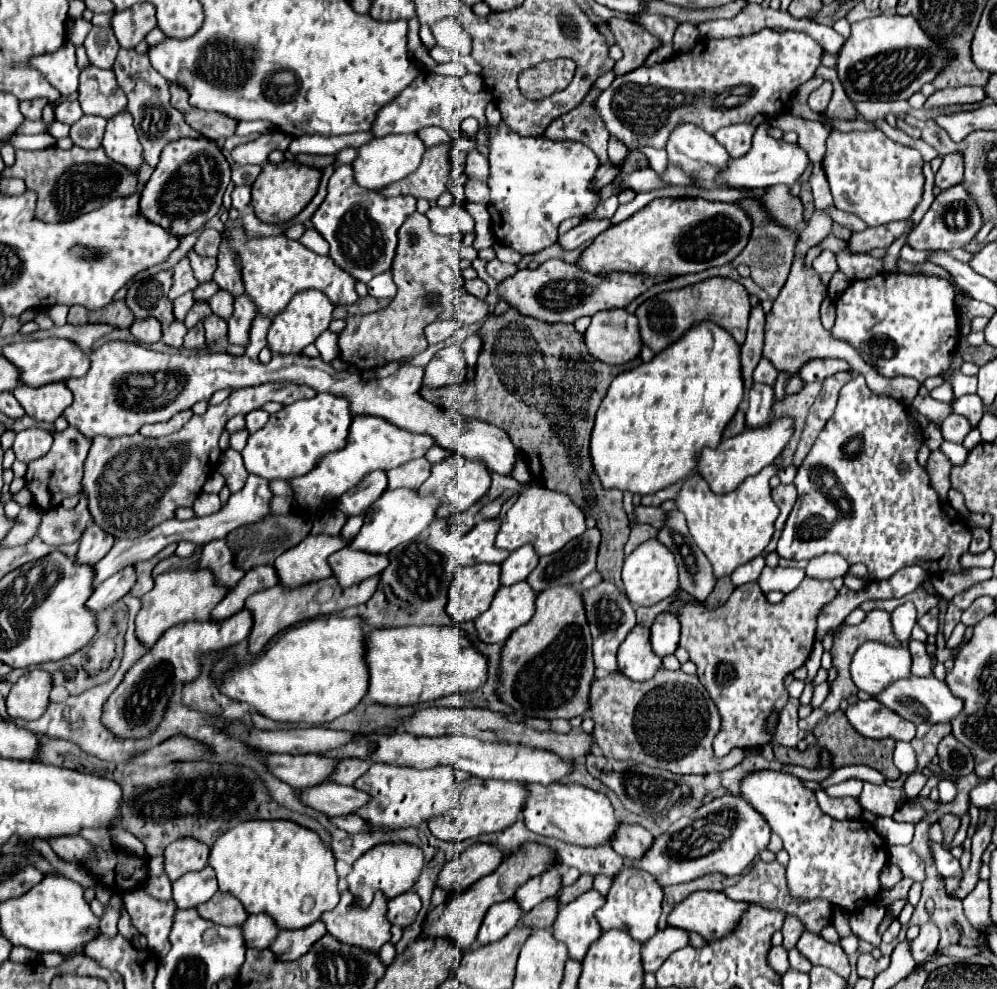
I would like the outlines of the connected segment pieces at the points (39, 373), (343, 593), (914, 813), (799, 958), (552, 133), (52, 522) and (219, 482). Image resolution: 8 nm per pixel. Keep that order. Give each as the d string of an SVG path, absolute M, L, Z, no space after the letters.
M62 337L10 343L4 347L2 355L20 369L22 383L26 383L30 387L40 387L40 385L54 383L54 381L66 381L70 377L80 377L80 375L86 375L88 367L90 367L88 353L82 347L78 347L76 341L62 339Z
M328 577L328 579L322 579L322 581L316 581L316 583L310 583L310 585L304 585L304 587L298 587L298 589L280 589L278 585L272 587L272 589L264 589L260 593L254 593L246 599L246 605L244 609L248 609L252 613L252 619L254 619L254 625L252 625L252 631L248 635L248 651L250 655L258 655L266 643L276 637L280 631L296 625L296 623L302 623L302 621L308 621L308 619L314 619L314 617L320 617L320 615L330 615L334 611L340 611L344 607L352 607L352 605L362 605L364 601L368 601L372 597L372 593L376 591L376 583L378 583L378 577L370 577L350 589L340 589L336 579L334 577Z
M902 805L902 807L898 807L896 811L894 811L894 815L892 815L892 819L894 821L908 821L908 823L916 823L916 821L920 821L922 817L924 817L924 809L922 807L916 807L916 805Z
M790 949L788 955L790 955L790 967L792 967L792 969L804 971L804 973L808 973L808 971L812 969L812 963L810 963L804 955L800 955L798 949Z
M592 87L590 93L586 95L586 99L582 101L582 105L566 115L554 119L542 137L580 141L580 143L592 147L592 151L596 151L601 164L608 163L610 159L606 155L606 141L610 135L594 109L598 95L600 95L600 91L596 87Z
M80 491L80 503L74 509L68 511L64 507L54 507L42 513L38 537L52 547L74 543L82 537L90 521L92 517L88 511L88 499L84 499L84 491Z
M214 471L214 473L208 477L208 481L204 483L204 491L206 491L206 493L220 493L222 485L224 485L224 477L220 475L220 471Z

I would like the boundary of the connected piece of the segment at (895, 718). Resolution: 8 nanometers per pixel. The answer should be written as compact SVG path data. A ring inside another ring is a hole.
M878 699L858 701L856 705L850 705L846 709L846 717L856 731L872 739L892 737L900 741L912 741L916 733L914 723L900 719L896 711L888 711L886 707L880 707Z

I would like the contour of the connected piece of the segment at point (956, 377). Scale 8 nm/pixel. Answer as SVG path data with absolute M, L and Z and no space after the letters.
M954 373L950 381L952 381L956 397L960 397L964 393L976 393L976 383L978 383L976 377L966 377L962 373Z

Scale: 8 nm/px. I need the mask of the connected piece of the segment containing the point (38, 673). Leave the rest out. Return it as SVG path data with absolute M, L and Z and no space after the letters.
M36 669L22 675L6 699L8 715L12 715L12 719L38 719L50 703L50 689L52 675L48 671Z

